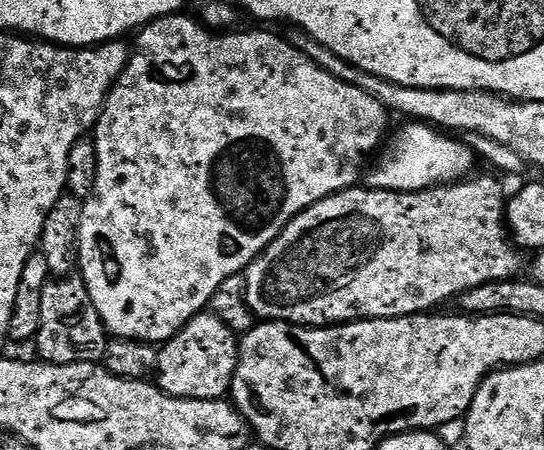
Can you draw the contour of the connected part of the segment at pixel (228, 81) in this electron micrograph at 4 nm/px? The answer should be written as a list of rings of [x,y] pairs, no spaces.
[[[184,16],[159,17],[135,34],[136,49],[134,45],[128,64],[116,78],[116,84],[109,88],[108,96],[104,98],[104,104],[95,118],[96,173],[92,176],[91,190],[80,207],[80,228],[76,230],[74,253],[78,258],[78,269],[80,265],[79,276],[88,292],[91,312],[100,316],[101,323],[112,332],[113,338],[122,340],[145,343],[169,341],[186,322],[205,312],[224,284],[235,273],[236,276],[243,274],[248,264],[302,210],[326,199],[331,193],[353,188],[359,182],[356,181],[359,177],[361,180],[364,160],[368,156],[371,158],[381,148],[389,132],[389,110],[375,97],[357,84],[342,81],[325,72],[307,56],[300,57],[298,50],[276,34],[263,33],[260,29],[252,29],[249,33],[213,31]]]

